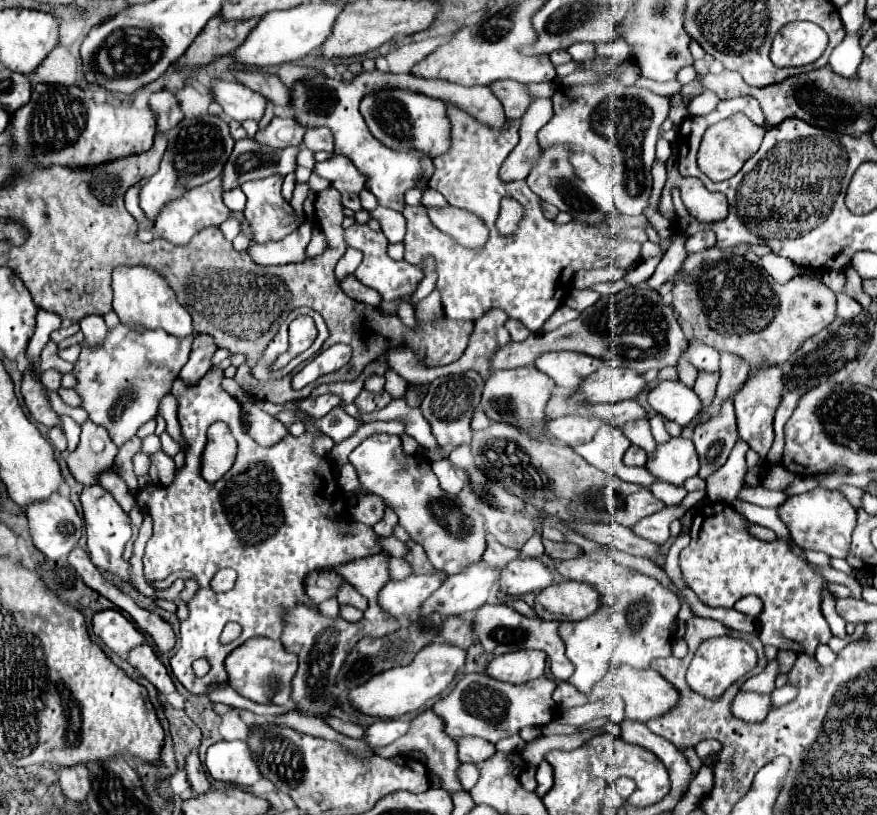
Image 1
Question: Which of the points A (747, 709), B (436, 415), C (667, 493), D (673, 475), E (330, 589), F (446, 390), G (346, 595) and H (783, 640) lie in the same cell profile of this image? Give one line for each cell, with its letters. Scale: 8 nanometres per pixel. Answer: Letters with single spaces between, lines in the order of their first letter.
A
B F
C
D
E
G
H

